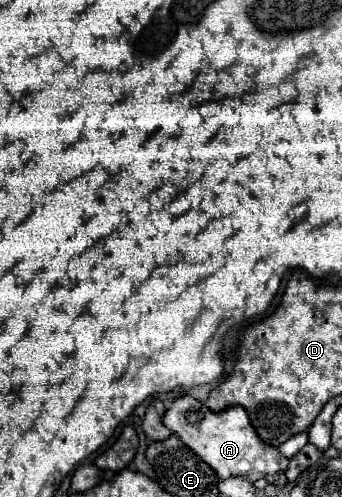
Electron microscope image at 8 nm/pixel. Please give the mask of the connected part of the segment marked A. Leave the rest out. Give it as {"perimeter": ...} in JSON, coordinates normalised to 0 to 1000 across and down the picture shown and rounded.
{"perimeter":[[[541,795],[506,807],[506,815],[482,827],[477,851],[564,907],[576,911],[640,964],[670,960],[716,960],[728,968],[751,968],[763,960],[798,960],[810,952],[833,952],[845,928],[804,899],[775,899],[751,871],[740,867],[722,827],[711,819],[670,819],[658,827],[623,831],[588,807]]]}

